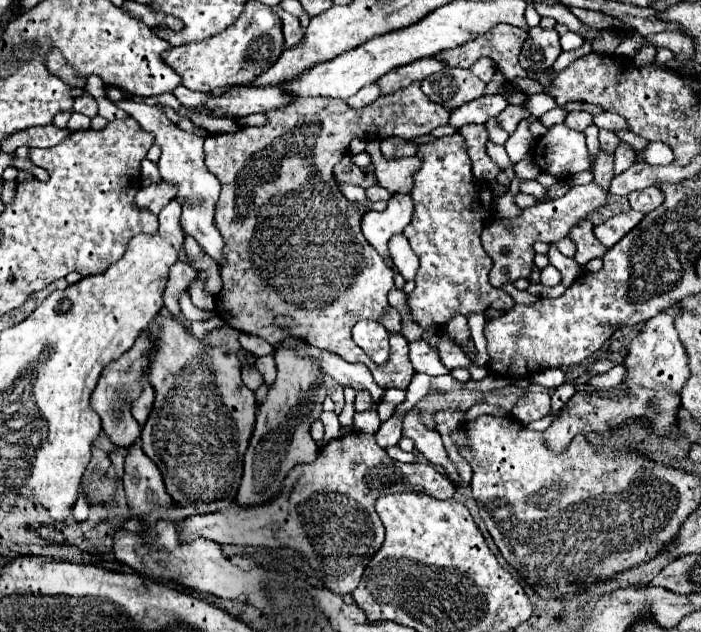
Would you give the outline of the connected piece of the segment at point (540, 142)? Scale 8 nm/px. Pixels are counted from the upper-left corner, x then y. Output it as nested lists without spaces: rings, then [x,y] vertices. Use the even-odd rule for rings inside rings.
[[[564,124],[552,126],[534,144],[534,162],[542,172],[566,180],[568,176],[590,170],[590,158],[584,134],[570,130]]]

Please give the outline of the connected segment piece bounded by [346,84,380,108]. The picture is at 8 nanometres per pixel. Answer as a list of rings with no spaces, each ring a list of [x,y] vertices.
[[[370,84],[370,86],[362,88],[356,96],[350,96],[346,100],[346,104],[352,104],[352,108],[364,108],[364,106],[372,104],[378,96],[380,96],[380,88],[376,84]]]

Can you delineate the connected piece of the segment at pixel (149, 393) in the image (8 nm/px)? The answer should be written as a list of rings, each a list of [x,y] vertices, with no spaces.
[[[144,382],[144,392],[142,392],[142,396],[138,398],[138,402],[134,404],[134,410],[132,410],[132,416],[136,418],[136,422],[140,426],[146,424],[148,414],[152,410],[152,404],[154,404],[154,388],[150,386],[150,382]]]

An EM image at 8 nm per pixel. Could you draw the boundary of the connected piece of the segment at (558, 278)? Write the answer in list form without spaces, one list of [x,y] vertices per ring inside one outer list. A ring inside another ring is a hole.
[[[549,264],[541,271],[540,282],[545,286],[556,286],[562,282],[562,274],[554,266]]]

